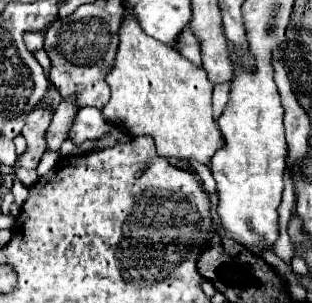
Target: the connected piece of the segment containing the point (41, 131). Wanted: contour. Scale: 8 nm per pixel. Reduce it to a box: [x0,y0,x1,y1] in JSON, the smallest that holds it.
[17,105,53,169]

